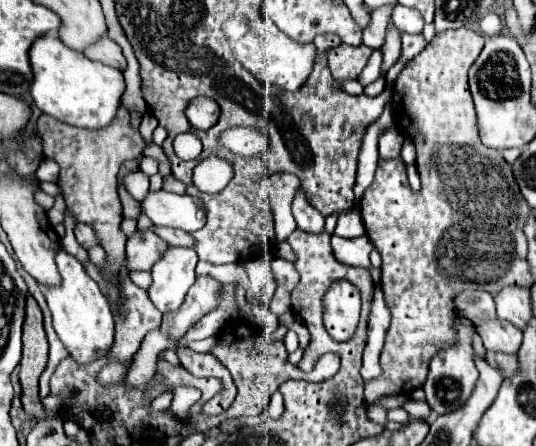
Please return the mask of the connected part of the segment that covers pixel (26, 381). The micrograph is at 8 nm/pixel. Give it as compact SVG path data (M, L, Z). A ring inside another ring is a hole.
M27 295L25 323L23 323L23 359L19 363L19 381L21 381L21 403L27 415L43 419L45 411L39 399L39 375L47 365L47 335L43 329L43 315L37 301Z

